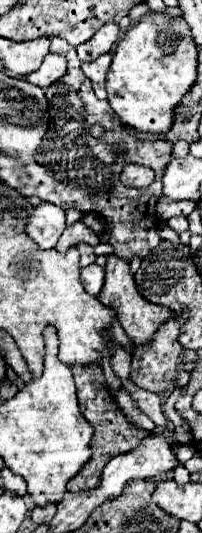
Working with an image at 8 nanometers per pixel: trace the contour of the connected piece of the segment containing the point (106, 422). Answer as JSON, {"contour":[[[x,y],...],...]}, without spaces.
{"contour":[[[90,363],[90,365],[74,365],[72,367],[72,373],[74,373],[74,381],[76,381],[76,387],[78,387],[78,401],[80,401],[80,411],[84,415],[84,419],[94,427],[94,437],[92,437],[92,443],[90,443],[90,451],[92,451],[92,457],[88,463],[84,463],[82,471],[78,471],[78,475],[68,483],[68,491],[84,491],[84,489],[92,489],[98,485],[98,479],[100,479],[100,473],[102,473],[102,467],[114,457],[114,455],[120,455],[120,453],[126,453],[134,447],[140,445],[140,441],[148,435],[146,431],[134,427],[132,423],[126,421],[126,417],[122,415],[122,411],[118,409],[114,397],[110,395],[110,391],[104,387],[104,373],[102,369],[96,365],[96,363]]]}

